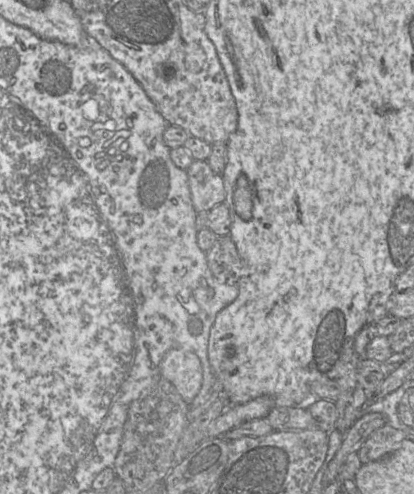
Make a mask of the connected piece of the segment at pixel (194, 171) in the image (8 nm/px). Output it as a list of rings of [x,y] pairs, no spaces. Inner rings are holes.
[[[194,160],[186,169],[196,212],[209,212],[224,203],[226,191],[222,175],[212,171],[206,160]]]

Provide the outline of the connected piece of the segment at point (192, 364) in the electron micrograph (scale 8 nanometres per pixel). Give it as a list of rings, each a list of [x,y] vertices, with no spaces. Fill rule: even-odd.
[[[170,349],[161,361],[160,371],[189,405],[202,385],[203,369],[199,357],[188,349]]]

